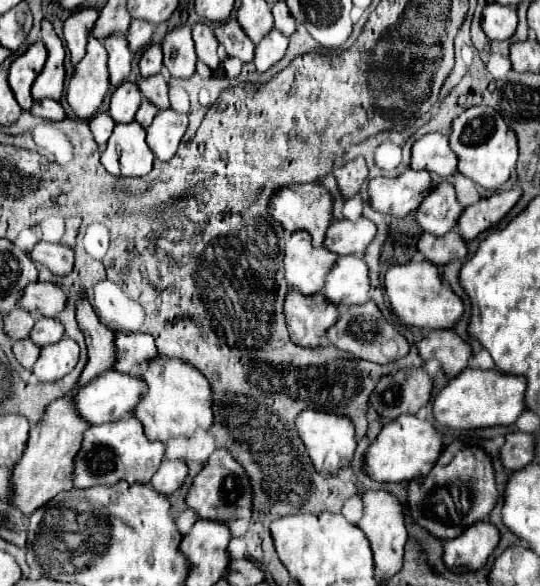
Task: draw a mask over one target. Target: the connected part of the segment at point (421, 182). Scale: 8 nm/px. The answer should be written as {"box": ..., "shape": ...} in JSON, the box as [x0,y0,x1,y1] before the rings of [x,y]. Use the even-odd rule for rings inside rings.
{"box":[368,170,432,218],"shape":[[[406,170],[396,178],[374,178],[368,186],[370,206],[376,212],[404,218],[414,212],[432,190],[432,176],[424,170]]]}

